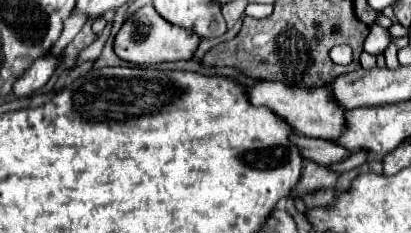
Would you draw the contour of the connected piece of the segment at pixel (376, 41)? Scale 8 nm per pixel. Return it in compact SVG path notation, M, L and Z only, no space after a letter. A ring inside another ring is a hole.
M378 24L370 25L370 31L368 37L366 37L366 43L364 43L364 49L372 55L378 55L383 53L390 43L391 35L389 31Z

